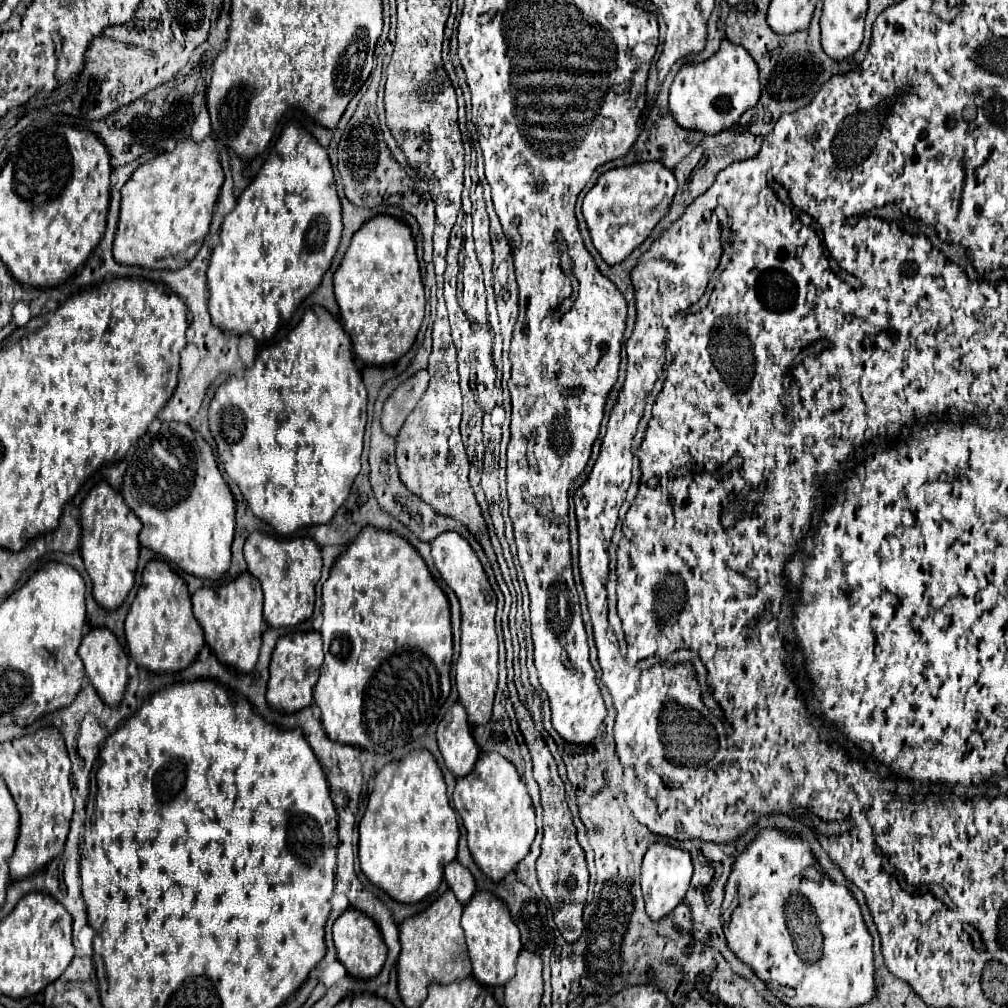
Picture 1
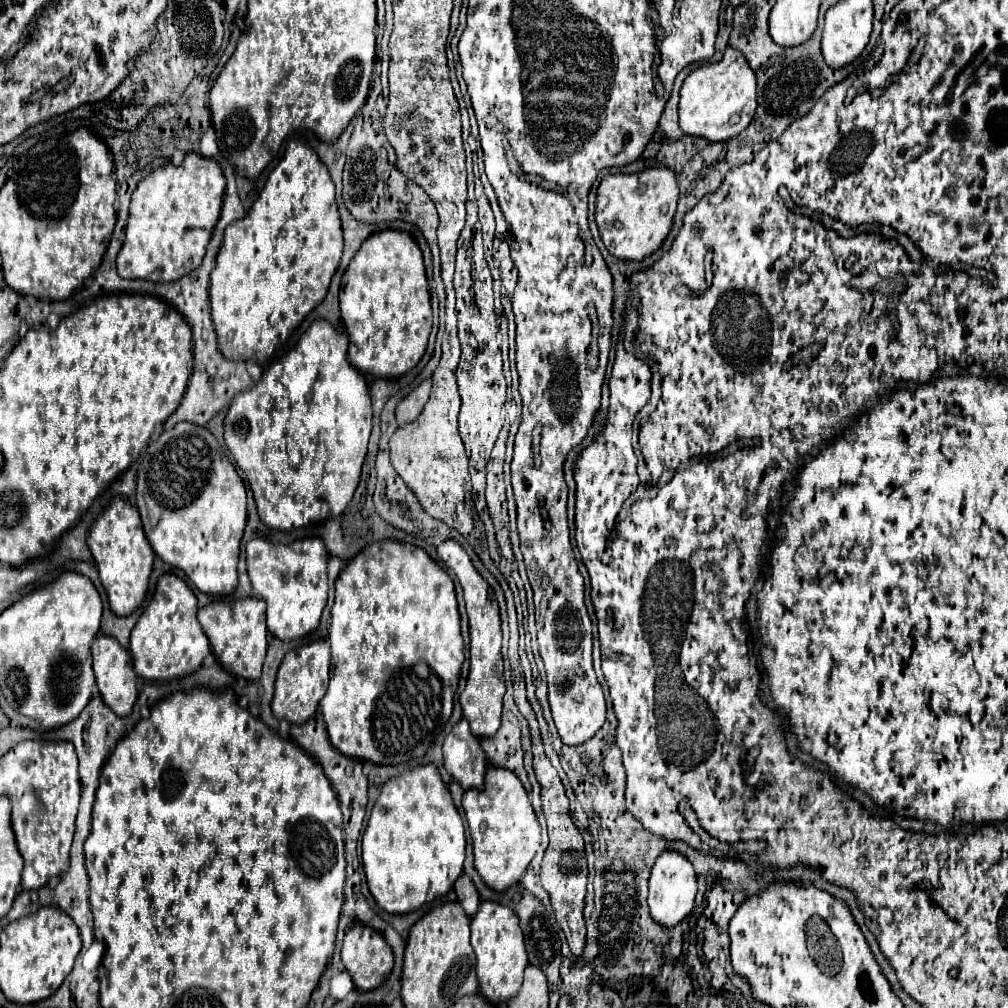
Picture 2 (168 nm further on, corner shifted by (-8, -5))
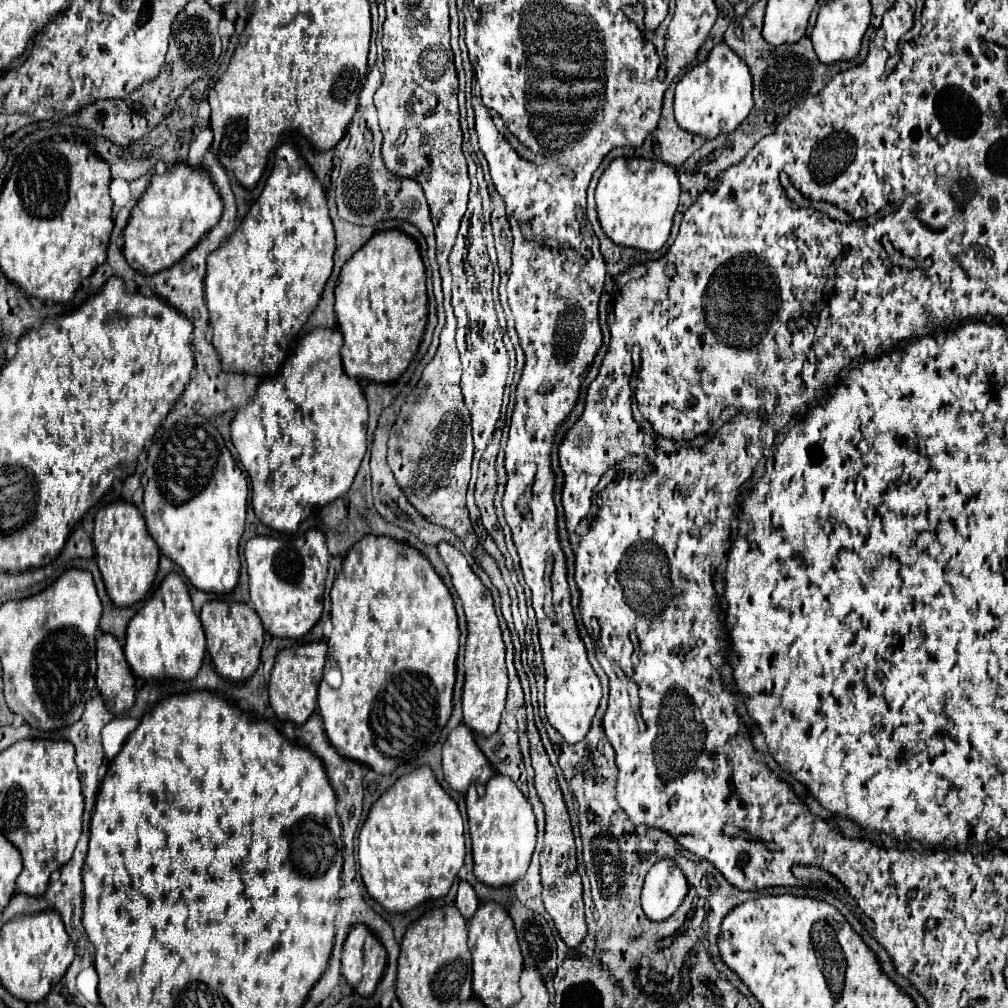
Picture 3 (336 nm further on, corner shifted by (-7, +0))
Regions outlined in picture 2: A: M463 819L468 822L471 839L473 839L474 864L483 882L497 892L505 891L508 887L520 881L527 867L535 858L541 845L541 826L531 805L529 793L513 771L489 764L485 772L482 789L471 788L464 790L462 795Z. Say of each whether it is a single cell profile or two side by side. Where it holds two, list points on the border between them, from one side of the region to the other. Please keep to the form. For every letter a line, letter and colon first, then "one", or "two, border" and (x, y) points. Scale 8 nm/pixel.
A: one

